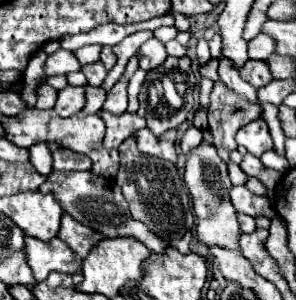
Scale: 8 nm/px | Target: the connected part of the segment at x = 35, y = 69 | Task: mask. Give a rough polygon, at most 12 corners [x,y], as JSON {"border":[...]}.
{"border":[[44,51],[30,59],[24,71],[22,99],[28,107],[36,103],[36,89],[46,81]]}

